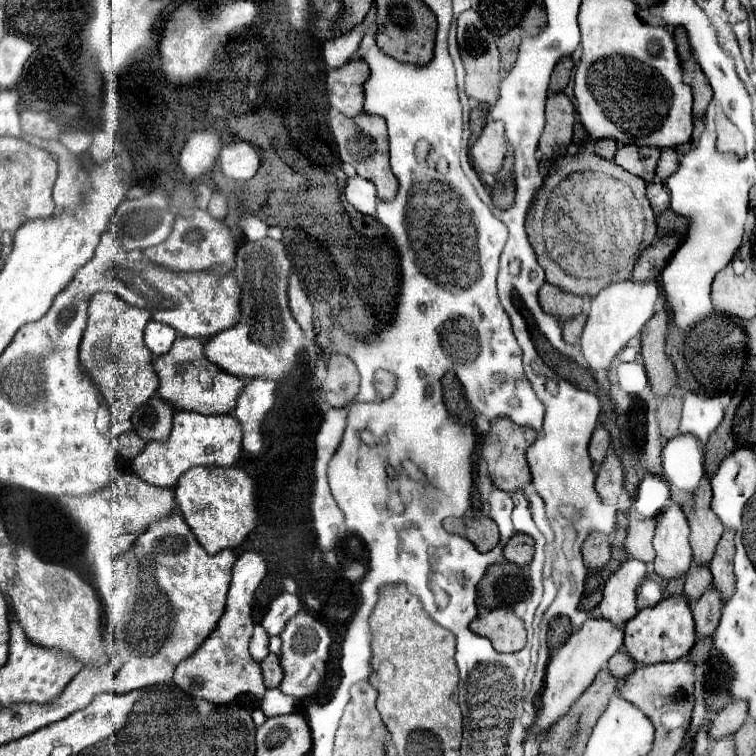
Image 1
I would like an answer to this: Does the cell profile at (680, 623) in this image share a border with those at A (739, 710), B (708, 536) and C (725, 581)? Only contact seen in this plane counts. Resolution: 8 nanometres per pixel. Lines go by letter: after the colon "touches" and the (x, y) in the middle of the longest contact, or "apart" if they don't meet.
A: apart
B: apart
C: apart

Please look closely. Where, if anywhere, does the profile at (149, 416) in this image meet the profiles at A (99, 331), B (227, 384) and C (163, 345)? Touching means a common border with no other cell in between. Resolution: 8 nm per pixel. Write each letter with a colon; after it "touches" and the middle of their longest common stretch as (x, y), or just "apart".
A: touches (136, 410)
B: touches (165, 400)
C: apart

